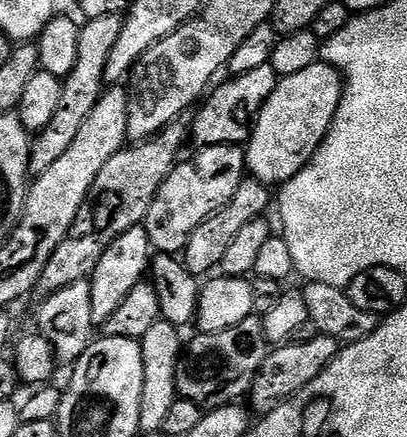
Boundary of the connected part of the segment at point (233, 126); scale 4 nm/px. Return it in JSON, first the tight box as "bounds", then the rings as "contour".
{"bounds":[191,64,279,146],"contour":[[[268,64],[255,67],[255,71],[247,71],[247,75],[230,76],[228,80],[221,86],[218,84],[204,98],[203,104],[196,110],[198,113],[193,125],[191,121],[191,137],[192,140],[194,137],[198,141],[196,143],[198,146],[244,146],[253,133],[253,125],[257,122],[259,111],[263,111],[267,99],[271,99],[271,91],[275,91],[279,78],[276,71]]]}

